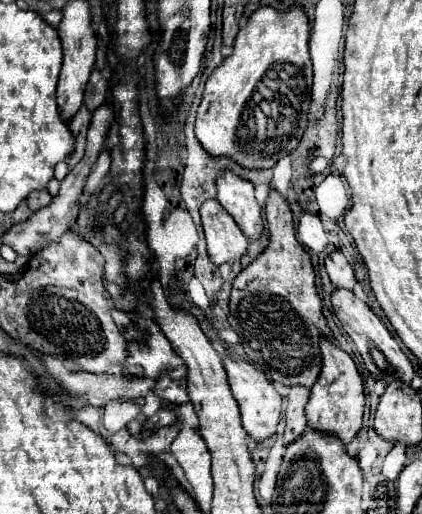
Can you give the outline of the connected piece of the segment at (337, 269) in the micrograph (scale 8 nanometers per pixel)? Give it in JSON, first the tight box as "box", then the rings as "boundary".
{"box":[325,249,355,289],"boundary":[[[341,249],[333,251],[331,255],[327,255],[325,267],[327,267],[329,279],[331,279],[331,283],[335,287],[353,289],[353,285],[355,285],[355,271],[353,271],[353,265],[349,263],[349,259],[345,257],[345,253]]]}

